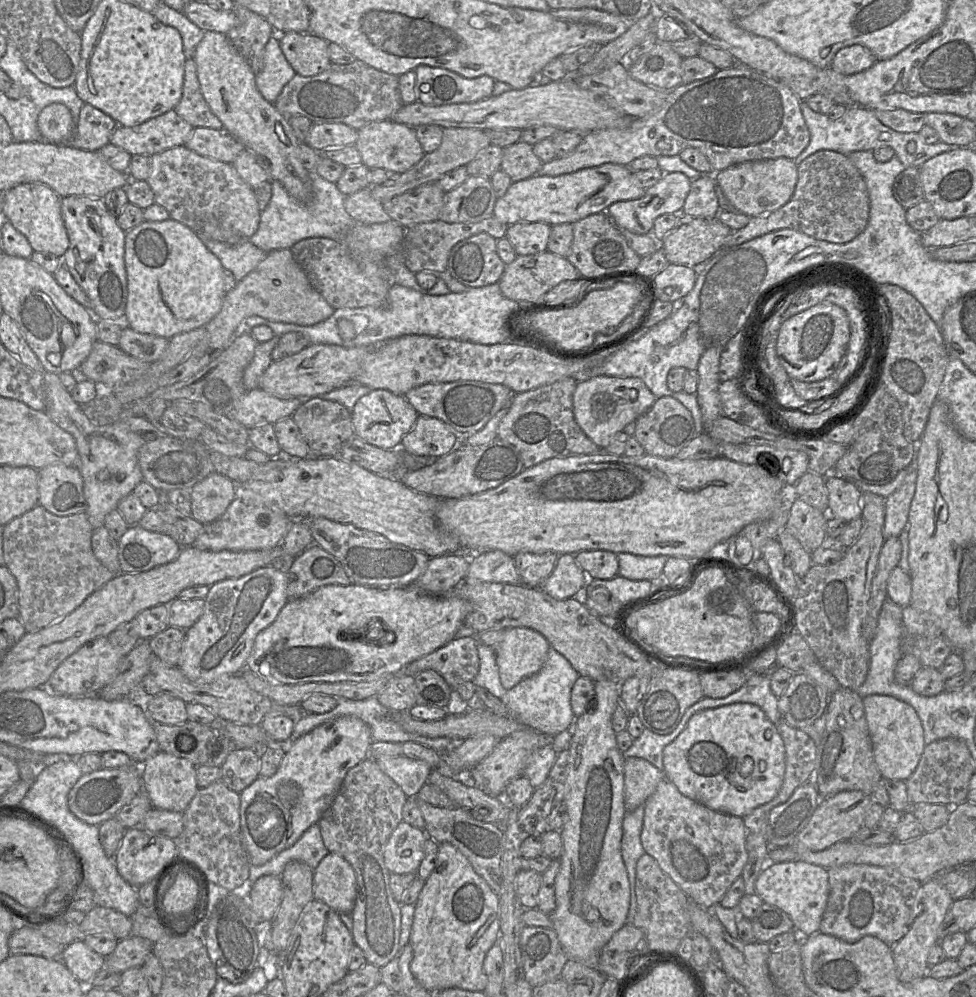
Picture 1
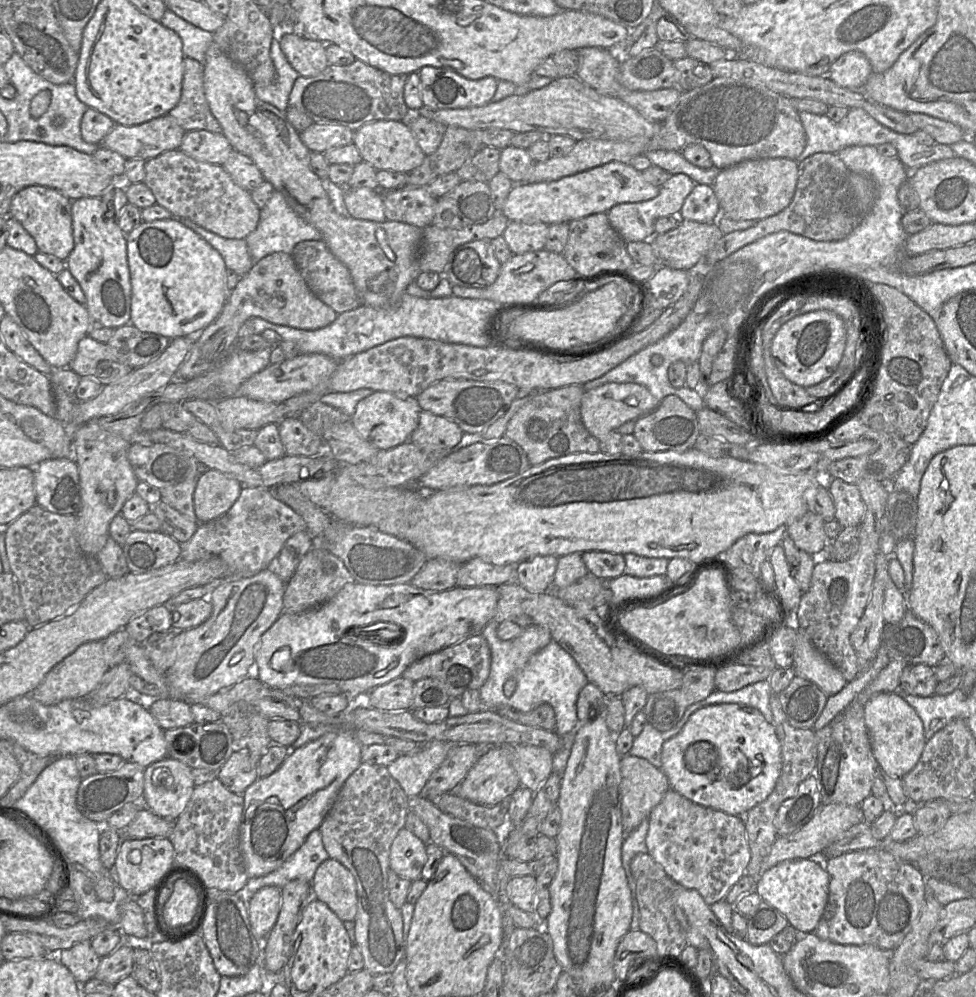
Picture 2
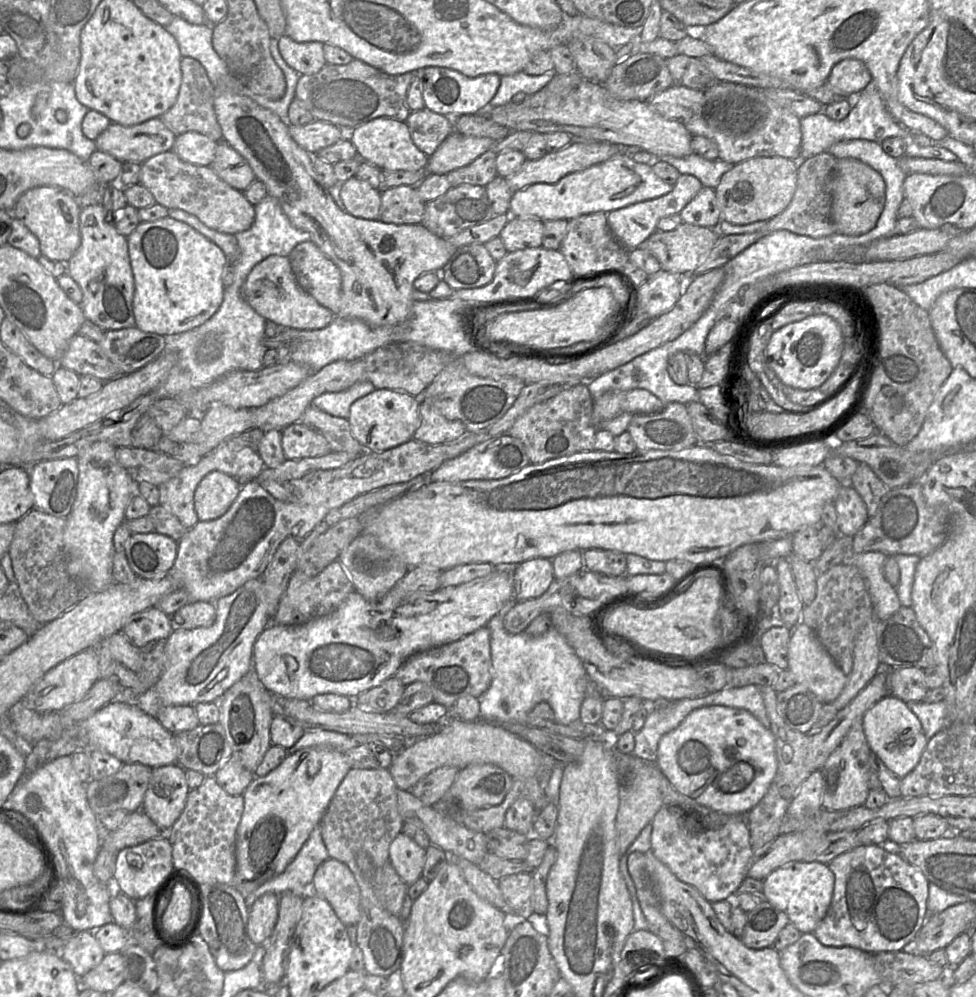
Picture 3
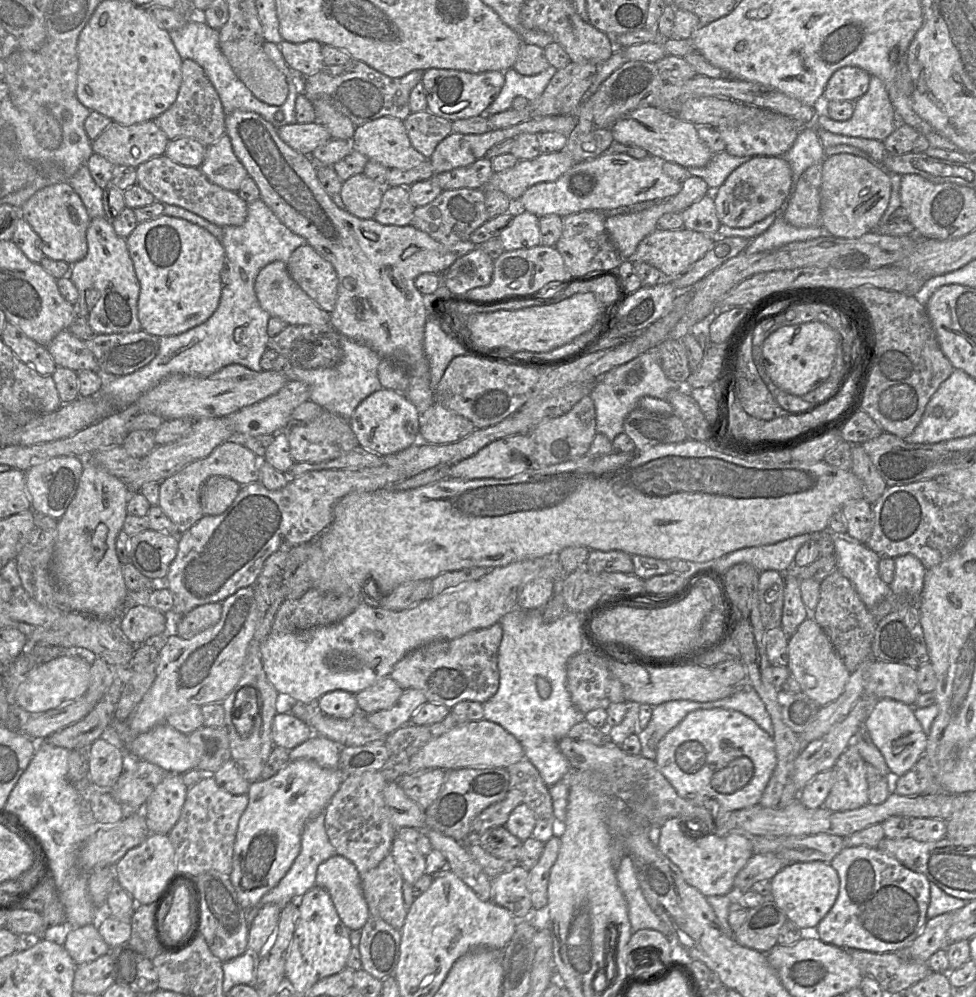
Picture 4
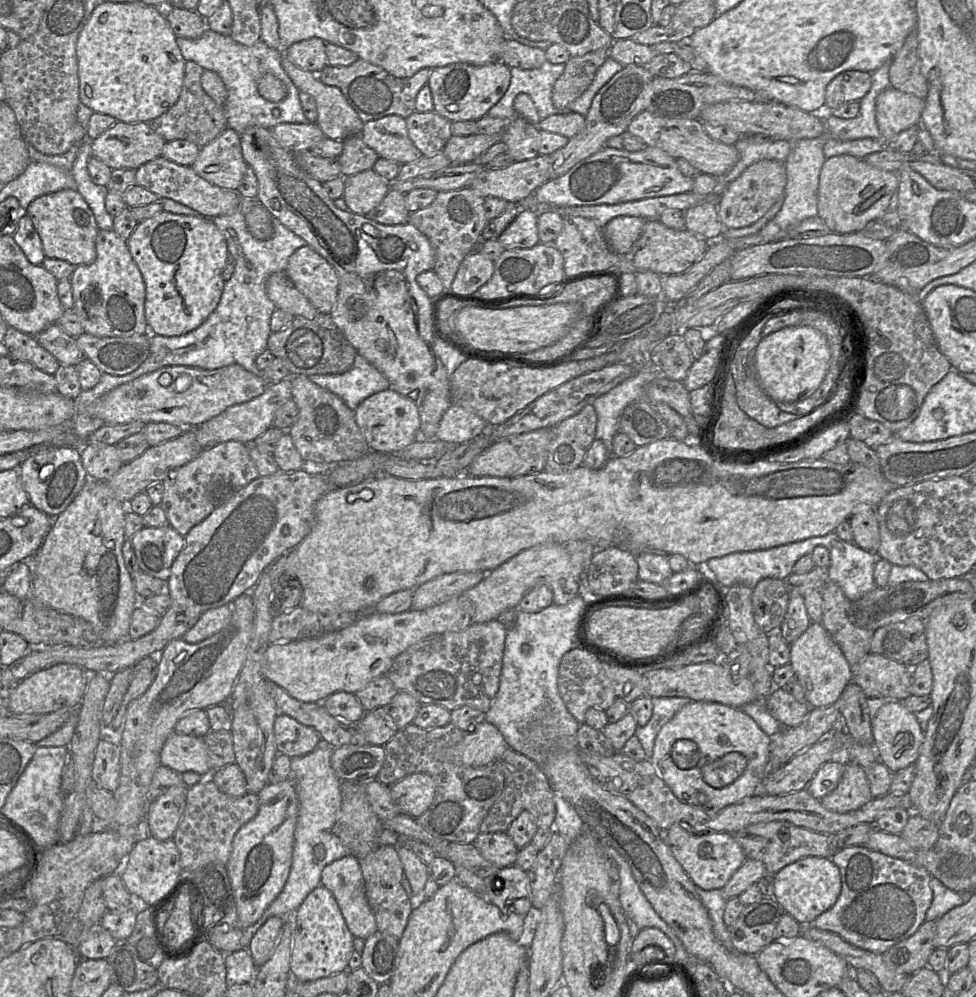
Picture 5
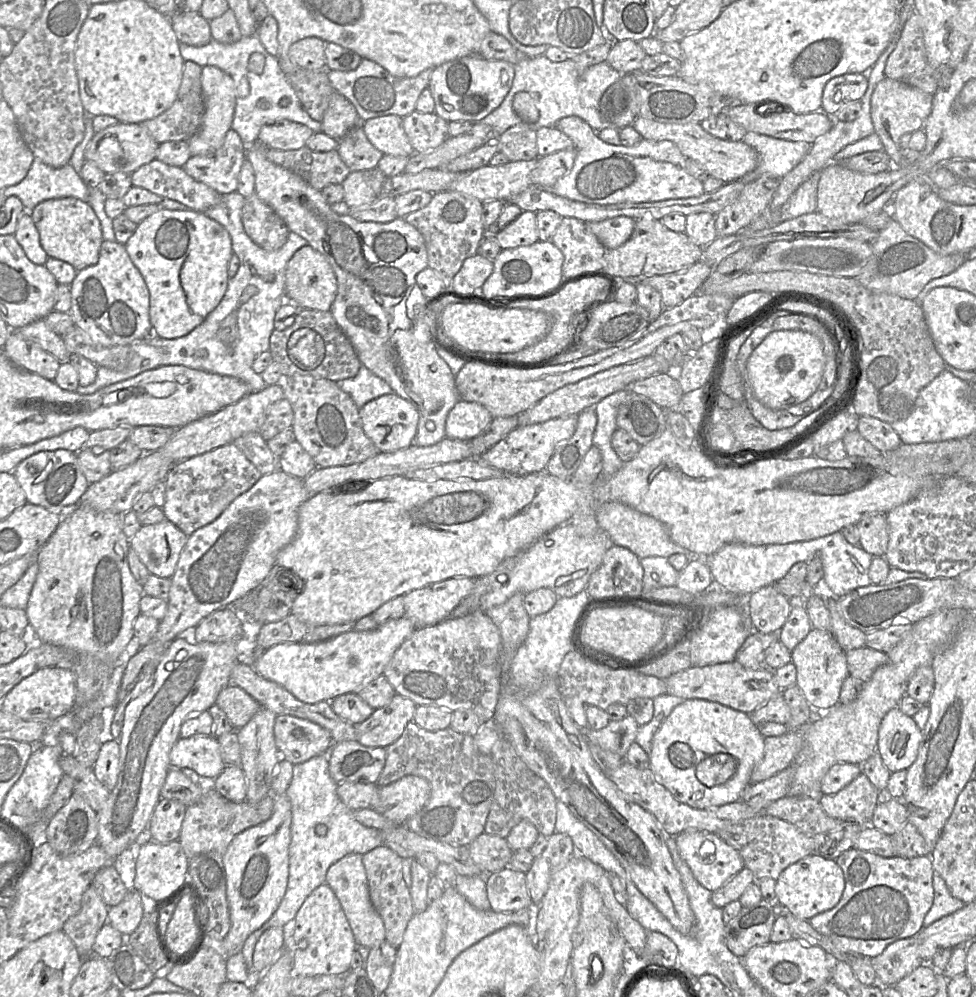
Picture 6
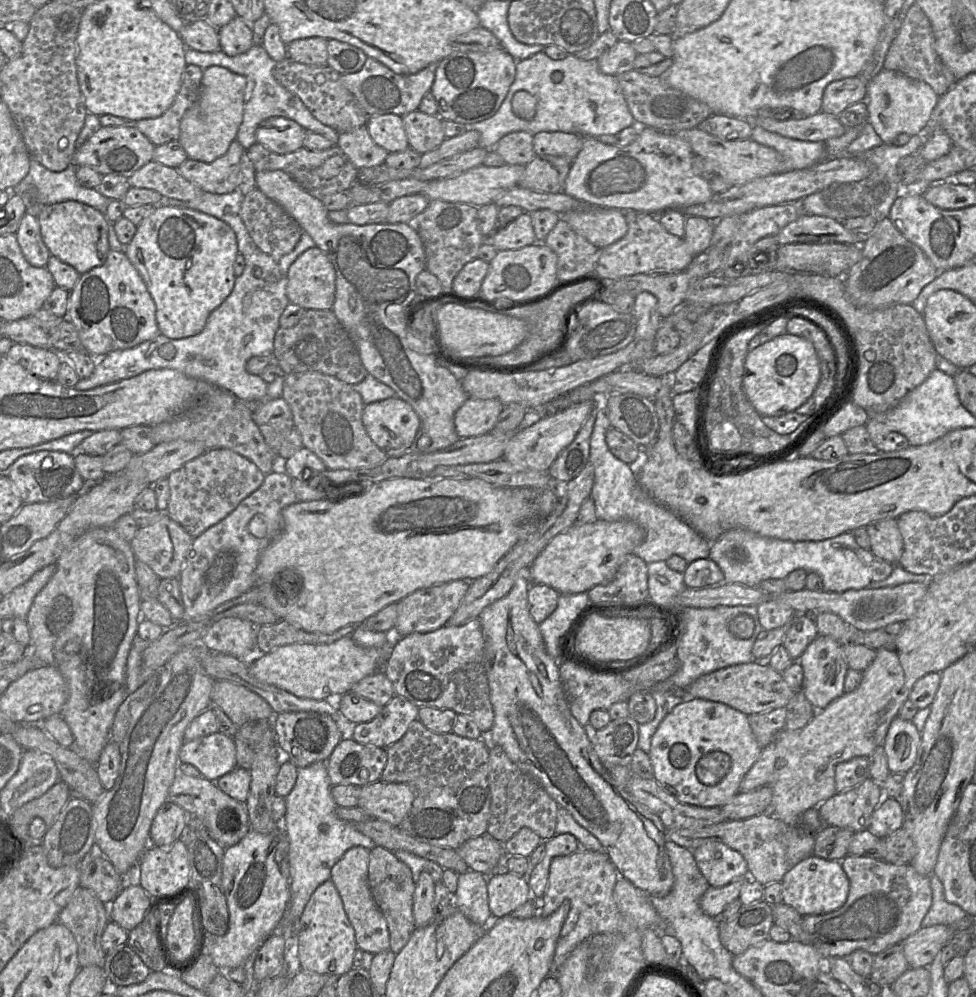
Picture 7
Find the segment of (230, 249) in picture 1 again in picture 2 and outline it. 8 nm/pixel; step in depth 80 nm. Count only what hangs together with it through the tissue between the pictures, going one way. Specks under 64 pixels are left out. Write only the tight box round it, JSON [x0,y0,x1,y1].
[179,219,254,276]

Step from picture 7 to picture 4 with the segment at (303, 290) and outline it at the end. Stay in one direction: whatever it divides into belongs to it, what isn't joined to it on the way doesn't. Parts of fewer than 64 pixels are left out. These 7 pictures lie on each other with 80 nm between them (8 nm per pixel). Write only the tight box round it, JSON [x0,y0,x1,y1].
[287,244,338,314]

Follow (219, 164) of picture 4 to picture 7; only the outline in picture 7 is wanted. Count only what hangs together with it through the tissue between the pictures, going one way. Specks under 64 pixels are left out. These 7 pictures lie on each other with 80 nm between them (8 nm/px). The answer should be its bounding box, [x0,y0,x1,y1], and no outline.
[176,139,246,194]

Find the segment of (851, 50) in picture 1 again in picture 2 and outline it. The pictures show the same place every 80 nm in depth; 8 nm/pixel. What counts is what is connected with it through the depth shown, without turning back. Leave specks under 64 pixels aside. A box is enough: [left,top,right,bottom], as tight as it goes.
[827,50,872,90]

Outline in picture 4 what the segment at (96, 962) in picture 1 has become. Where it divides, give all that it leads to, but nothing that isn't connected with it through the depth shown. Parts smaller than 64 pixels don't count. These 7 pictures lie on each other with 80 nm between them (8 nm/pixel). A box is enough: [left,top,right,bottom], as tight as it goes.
[63,924,110,965]

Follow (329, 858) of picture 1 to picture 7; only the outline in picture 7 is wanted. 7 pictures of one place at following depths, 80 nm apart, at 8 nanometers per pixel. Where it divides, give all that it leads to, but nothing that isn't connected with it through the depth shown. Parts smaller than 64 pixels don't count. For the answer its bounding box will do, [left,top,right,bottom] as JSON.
[330,846,390,954]

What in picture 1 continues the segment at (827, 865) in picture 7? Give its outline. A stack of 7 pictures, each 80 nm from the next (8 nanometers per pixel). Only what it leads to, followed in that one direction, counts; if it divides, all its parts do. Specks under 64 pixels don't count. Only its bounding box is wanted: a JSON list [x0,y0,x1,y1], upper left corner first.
[755,861,829,938]

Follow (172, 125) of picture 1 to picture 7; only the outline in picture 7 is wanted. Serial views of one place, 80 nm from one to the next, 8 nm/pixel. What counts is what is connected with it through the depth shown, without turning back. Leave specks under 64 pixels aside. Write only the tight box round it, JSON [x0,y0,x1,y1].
[74,124,155,178]

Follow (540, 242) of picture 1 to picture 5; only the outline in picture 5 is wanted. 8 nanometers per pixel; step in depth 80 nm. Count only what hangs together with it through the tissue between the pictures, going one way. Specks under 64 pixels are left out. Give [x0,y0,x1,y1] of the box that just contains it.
[499,206,540,250]

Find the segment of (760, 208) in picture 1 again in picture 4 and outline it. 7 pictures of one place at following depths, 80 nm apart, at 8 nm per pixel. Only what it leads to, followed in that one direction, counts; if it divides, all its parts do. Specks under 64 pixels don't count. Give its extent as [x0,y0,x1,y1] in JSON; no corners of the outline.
[713,156,792,228]

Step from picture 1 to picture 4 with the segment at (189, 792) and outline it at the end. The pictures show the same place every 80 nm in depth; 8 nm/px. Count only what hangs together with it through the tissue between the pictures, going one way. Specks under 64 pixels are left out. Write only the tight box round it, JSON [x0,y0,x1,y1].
[142,774,187,834]

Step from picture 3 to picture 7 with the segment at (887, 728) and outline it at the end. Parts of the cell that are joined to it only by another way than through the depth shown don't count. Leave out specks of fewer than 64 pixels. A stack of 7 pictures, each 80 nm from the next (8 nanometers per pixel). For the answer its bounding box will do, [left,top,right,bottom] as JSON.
[883,716,921,774]

